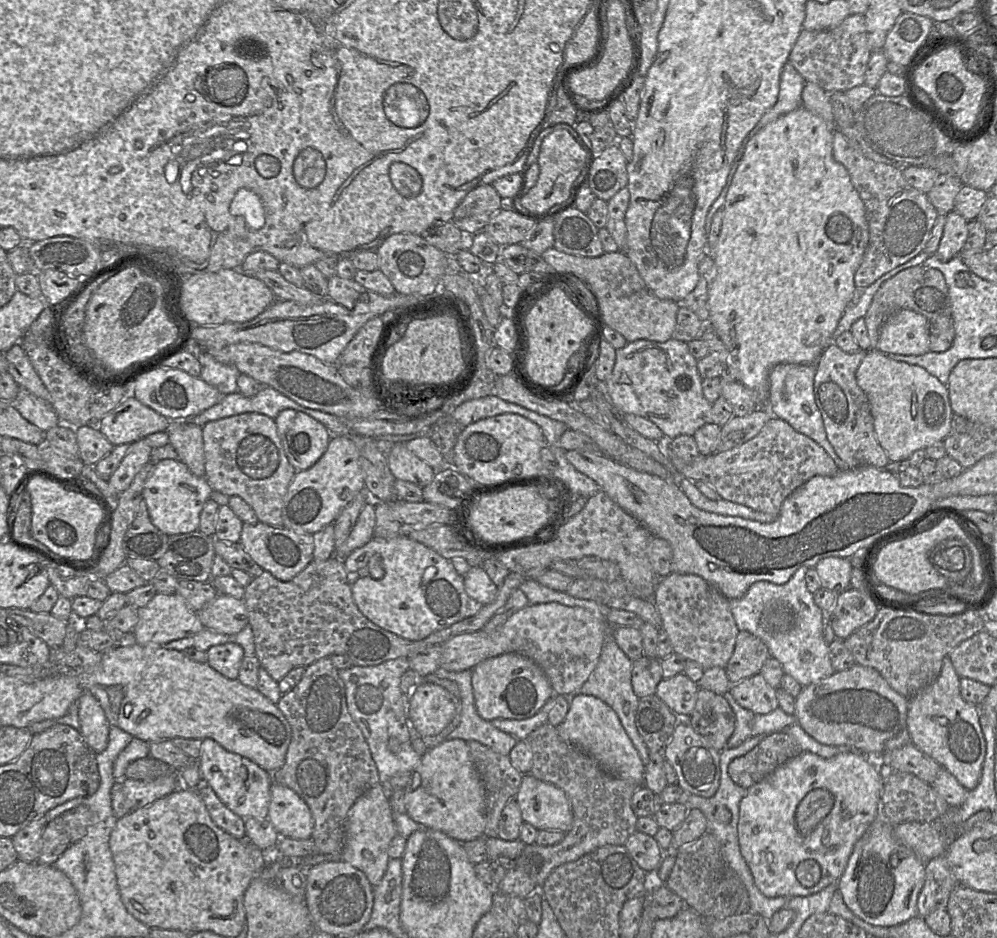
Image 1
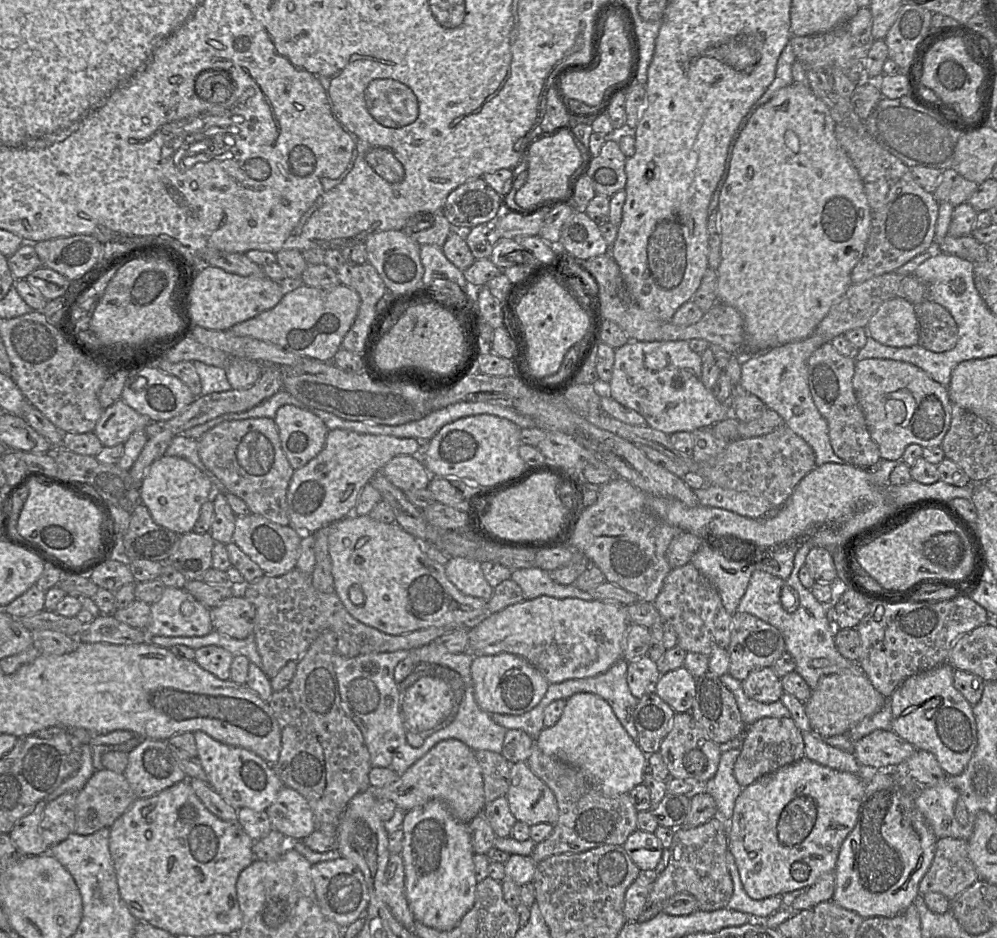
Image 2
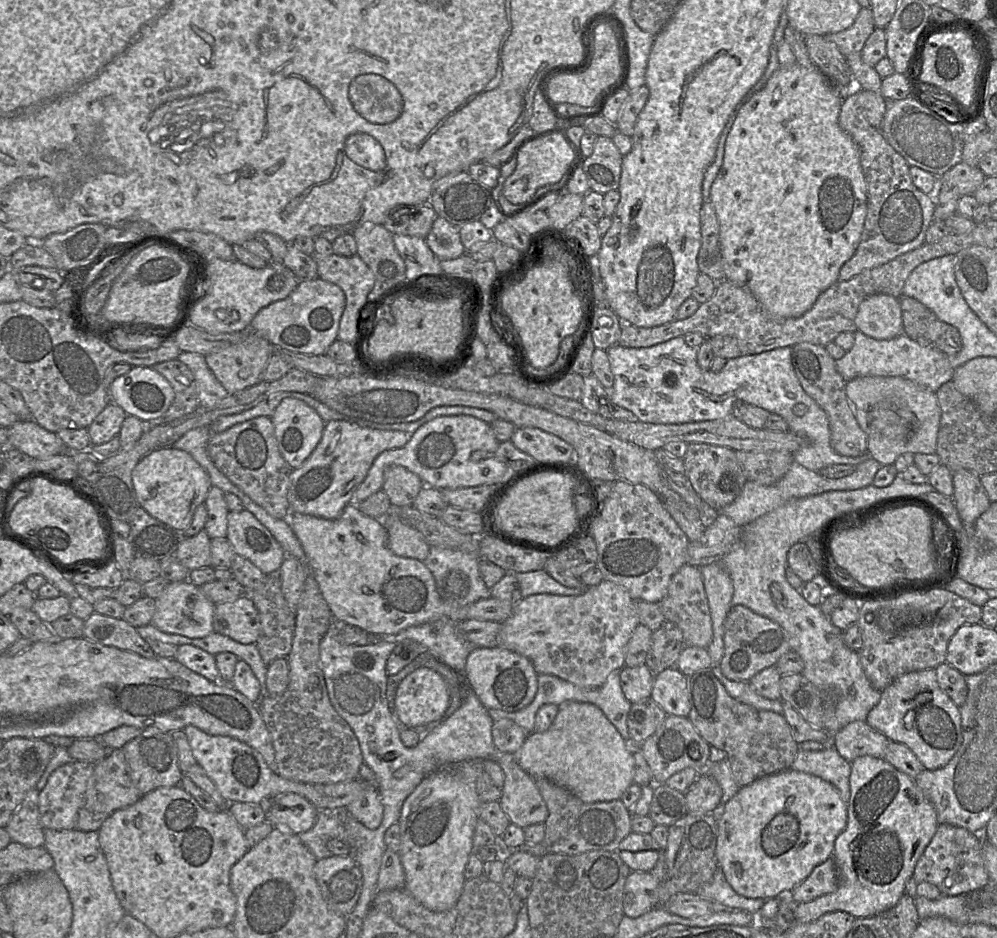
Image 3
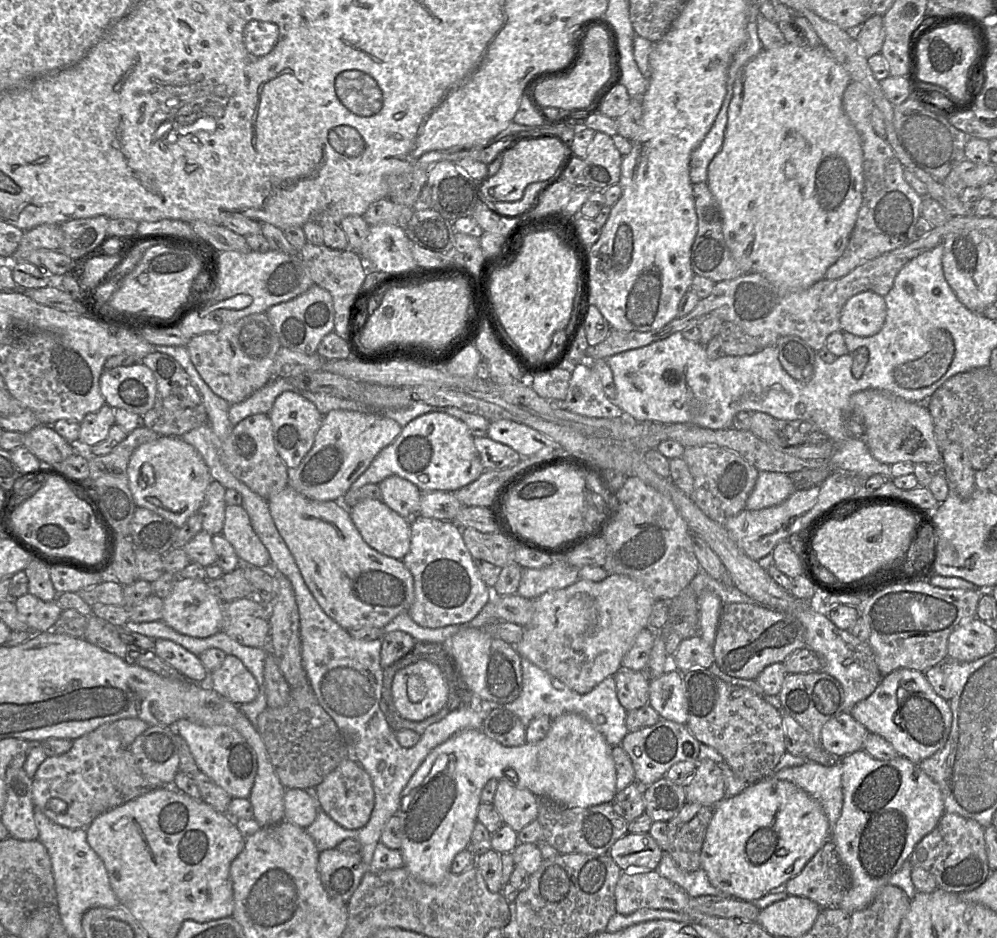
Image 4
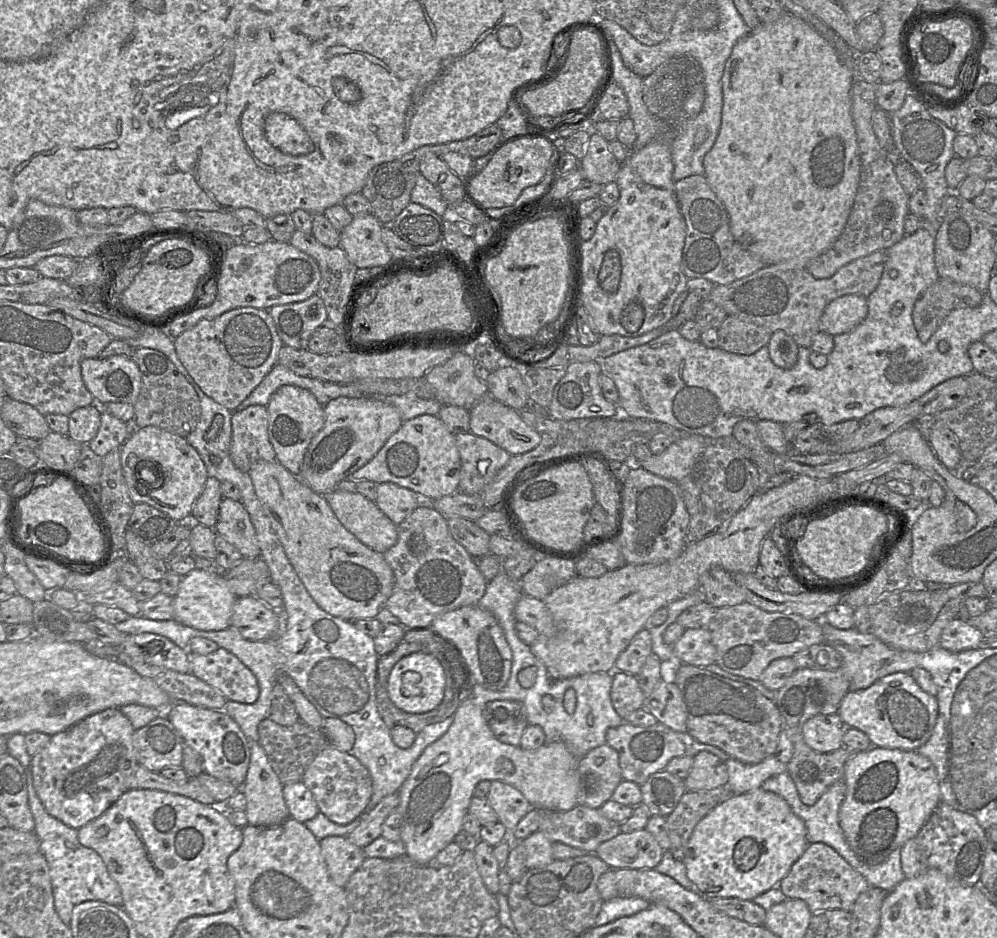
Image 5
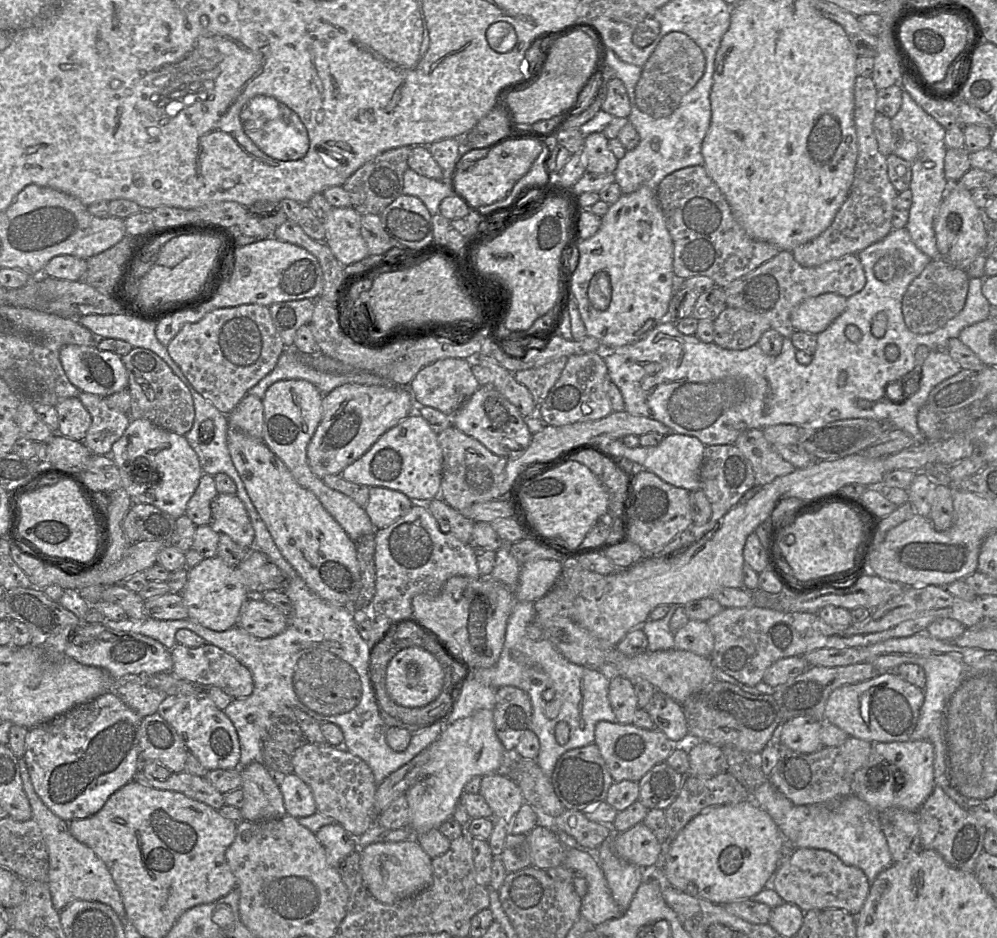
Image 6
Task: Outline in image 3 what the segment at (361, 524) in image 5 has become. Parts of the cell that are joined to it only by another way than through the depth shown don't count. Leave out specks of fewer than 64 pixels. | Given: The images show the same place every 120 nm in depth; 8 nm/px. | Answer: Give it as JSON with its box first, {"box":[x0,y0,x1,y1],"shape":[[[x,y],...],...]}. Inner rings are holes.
{"box":[374,512,430,561],"shape":[[[390,512],[380,518],[374,518],[387,531],[387,545],[389,549],[400,557],[413,558],[424,561],[430,550],[423,535],[416,529],[403,523],[395,514]]]}

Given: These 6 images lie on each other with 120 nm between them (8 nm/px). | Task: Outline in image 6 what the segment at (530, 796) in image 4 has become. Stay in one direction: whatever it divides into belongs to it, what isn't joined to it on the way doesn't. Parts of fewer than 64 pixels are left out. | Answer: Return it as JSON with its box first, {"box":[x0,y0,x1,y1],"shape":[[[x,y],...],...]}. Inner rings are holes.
{"box":[479,773,525,825],"shape":[[[499,773],[481,778],[479,794],[492,809],[494,819],[506,825],[525,803],[518,785],[512,779]]]}

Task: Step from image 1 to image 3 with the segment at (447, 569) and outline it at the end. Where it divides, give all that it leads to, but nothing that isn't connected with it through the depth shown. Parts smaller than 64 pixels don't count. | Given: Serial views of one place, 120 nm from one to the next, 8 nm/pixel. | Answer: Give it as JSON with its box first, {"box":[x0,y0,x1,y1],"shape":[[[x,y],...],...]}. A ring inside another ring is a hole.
{"box":[287,504,513,636],"shape":[[[348,504],[335,519],[290,513],[287,523],[301,543],[308,566],[337,622],[374,635],[394,636],[408,627],[438,619],[448,619],[452,622],[477,619],[502,623],[512,614],[513,603],[494,597],[480,599],[467,605],[442,599],[437,591],[433,574],[423,561],[394,554],[387,545],[386,529],[376,519],[361,513],[357,505]]]}

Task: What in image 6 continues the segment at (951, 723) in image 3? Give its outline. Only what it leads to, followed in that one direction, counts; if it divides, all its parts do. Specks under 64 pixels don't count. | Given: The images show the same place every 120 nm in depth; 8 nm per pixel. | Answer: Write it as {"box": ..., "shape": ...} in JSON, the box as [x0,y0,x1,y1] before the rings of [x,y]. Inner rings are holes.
{"box":[824,671,923,743],"shape":[[[888,671],[867,681],[835,689],[826,702],[824,721],[840,728],[849,737],[855,737],[870,743],[905,742],[910,740],[916,728],[923,702],[923,689],[905,681],[895,671]]]}

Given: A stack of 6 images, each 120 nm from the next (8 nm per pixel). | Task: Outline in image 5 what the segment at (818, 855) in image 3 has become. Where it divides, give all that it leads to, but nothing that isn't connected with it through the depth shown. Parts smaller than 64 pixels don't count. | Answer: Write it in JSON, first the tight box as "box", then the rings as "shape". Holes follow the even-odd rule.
{"box":[682,787,808,900],"shape":[[[759,787],[742,794],[731,794],[706,814],[695,826],[682,862],[687,877],[705,898],[752,900],[778,887],[808,844],[805,824],[793,813],[786,800]]]}

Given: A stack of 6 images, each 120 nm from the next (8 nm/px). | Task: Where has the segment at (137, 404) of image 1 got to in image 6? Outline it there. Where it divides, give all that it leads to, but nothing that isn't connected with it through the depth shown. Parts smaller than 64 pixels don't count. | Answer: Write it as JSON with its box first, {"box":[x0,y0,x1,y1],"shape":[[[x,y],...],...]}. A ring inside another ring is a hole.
{"box":[55,397,91,441],"shape":[[[78,397],[65,398],[55,405],[58,414],[57,433],[82,441],[91,425],[91,415]]]}

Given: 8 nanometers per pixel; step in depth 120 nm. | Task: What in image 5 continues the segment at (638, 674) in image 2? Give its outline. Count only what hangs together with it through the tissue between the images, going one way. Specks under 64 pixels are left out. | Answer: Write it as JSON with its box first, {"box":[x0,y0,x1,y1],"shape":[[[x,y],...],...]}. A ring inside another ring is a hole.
{"box":[610,672,645,719],"shape":[[[612,672],[610,692],[612,705],[622,719],[627,719],[634,711],[643,707],[645,696],[635,675]]]}

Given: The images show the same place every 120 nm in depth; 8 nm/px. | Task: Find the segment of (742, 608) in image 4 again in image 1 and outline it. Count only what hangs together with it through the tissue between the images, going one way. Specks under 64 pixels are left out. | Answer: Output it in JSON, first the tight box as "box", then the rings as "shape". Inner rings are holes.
{"box":[725,631,771,684],"shape":[[[739,631],[733,654],[725,668],[728,680],[731,684],[736,684],[746,678],[758,674],[769,657],[771,657],[769,649],[759,637],[748,631]]]}

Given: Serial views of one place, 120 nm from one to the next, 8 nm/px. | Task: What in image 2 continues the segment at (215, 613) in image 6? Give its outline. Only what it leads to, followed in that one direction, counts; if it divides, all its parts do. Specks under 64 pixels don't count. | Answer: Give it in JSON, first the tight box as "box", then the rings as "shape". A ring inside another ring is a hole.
{"box":[144,587,213,637],"shape":[[[165,587],[160,598],[150,605],[150,619],[144,629],[148,637],[202,637],[213,629],[211,610],[197,601],[184,588]]]}

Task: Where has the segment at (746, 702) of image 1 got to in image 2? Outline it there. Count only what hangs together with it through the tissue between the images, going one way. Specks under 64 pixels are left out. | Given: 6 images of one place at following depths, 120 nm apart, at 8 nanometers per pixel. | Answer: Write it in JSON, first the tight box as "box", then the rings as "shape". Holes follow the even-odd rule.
{"box":[742,667,784,703],"shape":[[[772,667],[755,669],[742,681],[744,693],[761,703],[772,703],[780,700],[784,693],[781,679]]]}

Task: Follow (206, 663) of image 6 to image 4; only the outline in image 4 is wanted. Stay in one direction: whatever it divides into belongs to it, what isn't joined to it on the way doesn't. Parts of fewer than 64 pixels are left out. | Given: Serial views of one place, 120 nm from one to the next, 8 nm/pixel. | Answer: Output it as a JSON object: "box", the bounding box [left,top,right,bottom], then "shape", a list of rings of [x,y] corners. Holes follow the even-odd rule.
{"box":[208,655,259,705],"shape":[[[226,655],[221,666],[209,673],[208,685],[235,705],[250,703],[259,693],[254,676],[232,655]]]}

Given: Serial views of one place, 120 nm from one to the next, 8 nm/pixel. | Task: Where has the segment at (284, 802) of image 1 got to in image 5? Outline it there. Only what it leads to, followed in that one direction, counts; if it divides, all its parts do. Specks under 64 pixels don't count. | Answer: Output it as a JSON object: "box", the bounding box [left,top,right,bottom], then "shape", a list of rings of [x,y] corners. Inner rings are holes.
{"box":[283,782,320,823],"shape":[[[300,782],[283,786],[283,797],[290,818],[304,823],[314,818],[320,811],[311,791]]]}

